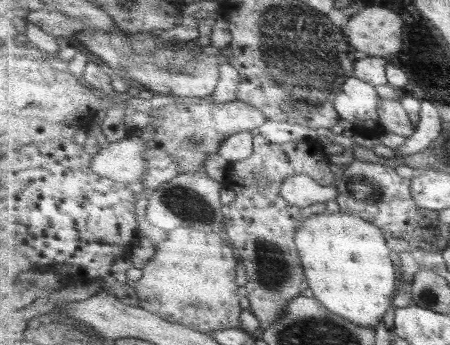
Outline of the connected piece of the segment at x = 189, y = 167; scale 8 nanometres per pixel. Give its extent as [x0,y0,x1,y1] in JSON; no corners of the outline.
[141,99,270,174]

